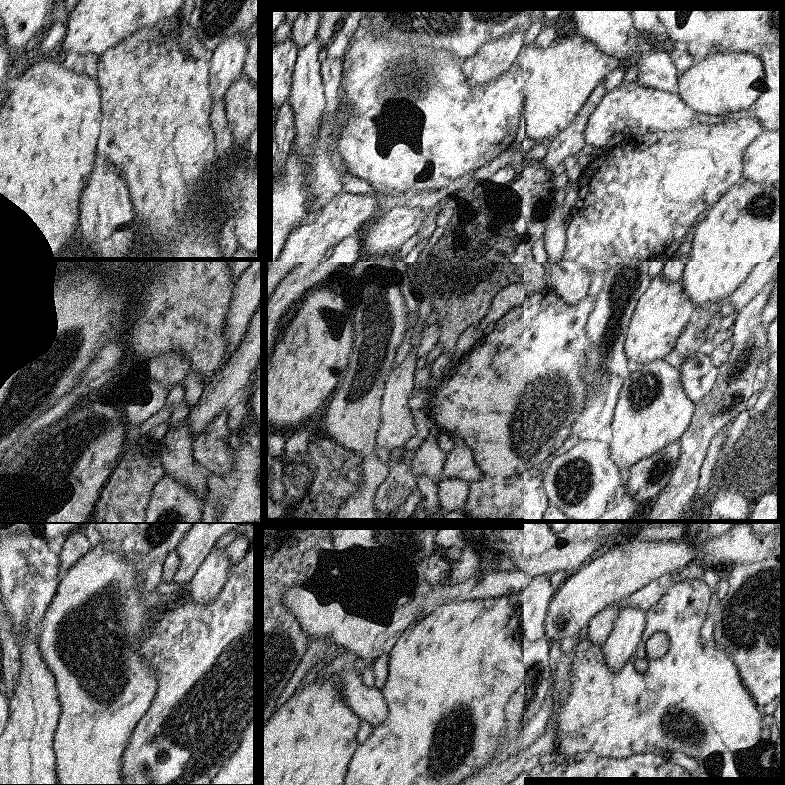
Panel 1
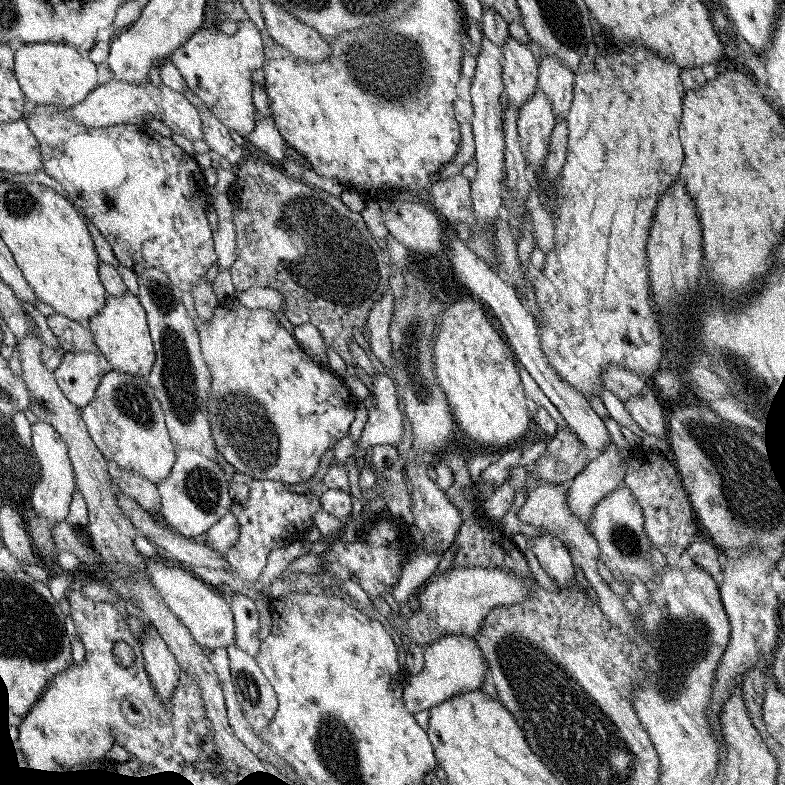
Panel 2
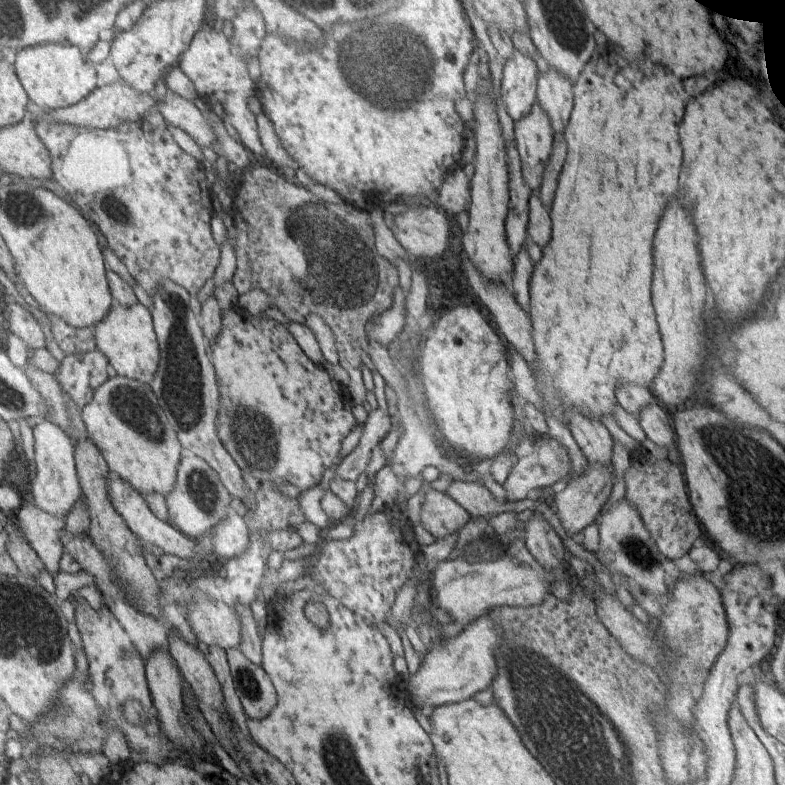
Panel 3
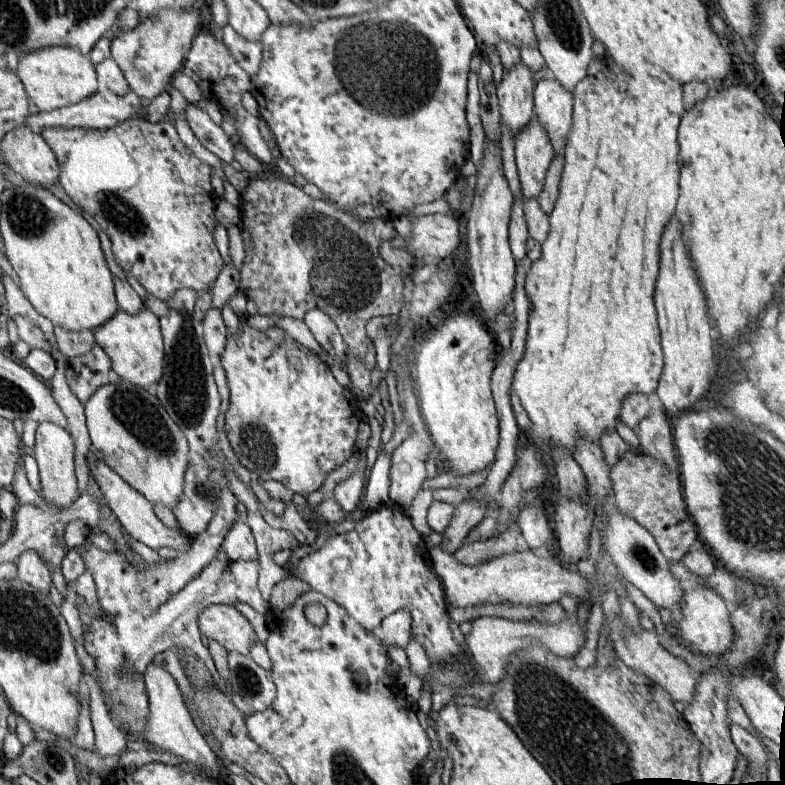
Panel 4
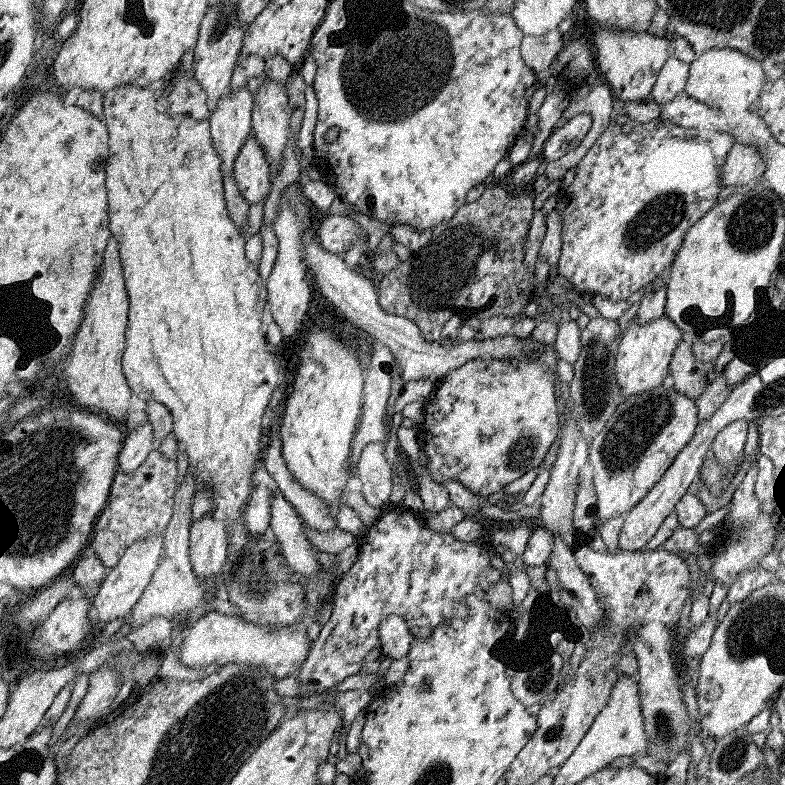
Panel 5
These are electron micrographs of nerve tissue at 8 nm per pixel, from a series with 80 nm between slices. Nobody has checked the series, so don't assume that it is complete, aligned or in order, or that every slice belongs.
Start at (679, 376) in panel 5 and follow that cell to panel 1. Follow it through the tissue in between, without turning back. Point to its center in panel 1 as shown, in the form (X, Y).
(697, 375)

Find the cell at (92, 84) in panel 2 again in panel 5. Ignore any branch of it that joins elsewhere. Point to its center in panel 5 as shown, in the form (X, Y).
(721, 78)

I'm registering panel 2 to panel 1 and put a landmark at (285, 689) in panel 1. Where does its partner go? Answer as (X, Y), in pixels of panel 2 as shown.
(501, 683)

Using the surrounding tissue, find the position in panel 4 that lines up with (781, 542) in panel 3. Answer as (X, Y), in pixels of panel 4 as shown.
(781, 542)

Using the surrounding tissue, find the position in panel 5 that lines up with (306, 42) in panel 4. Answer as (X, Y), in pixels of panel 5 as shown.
(478, 42)

